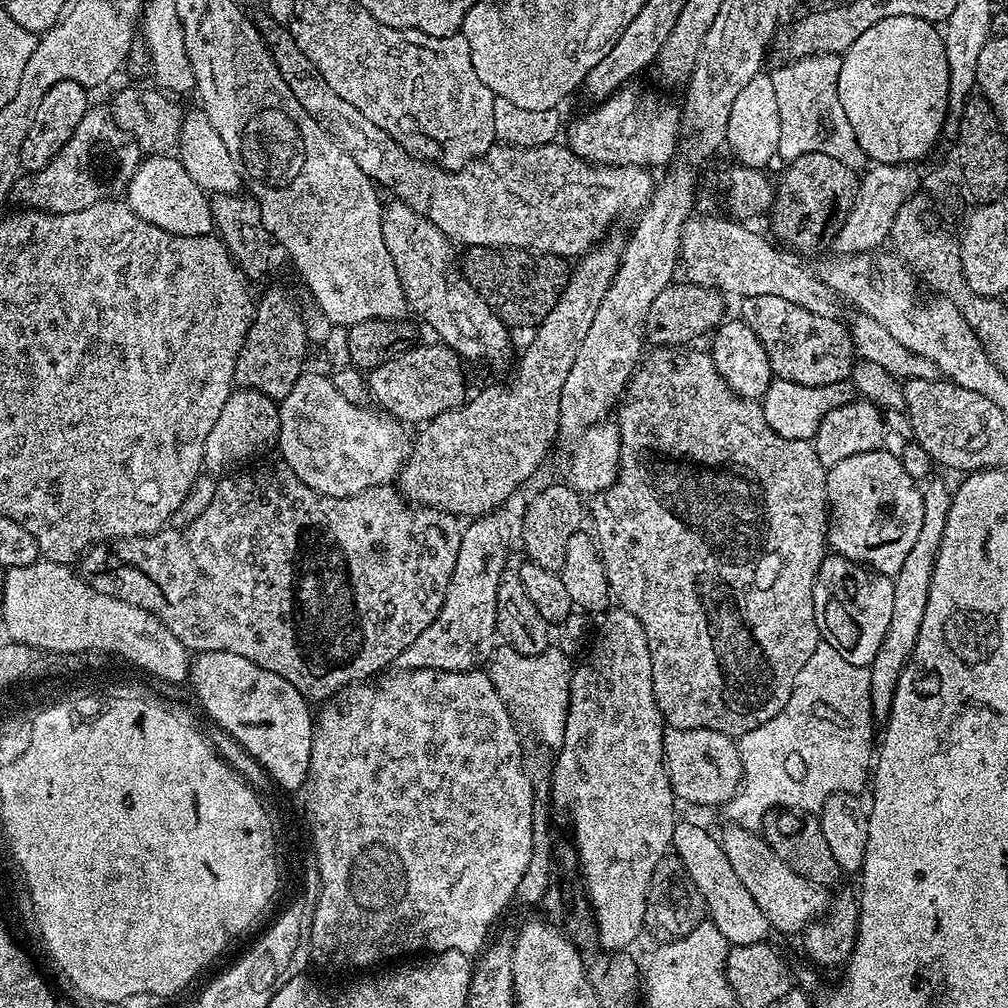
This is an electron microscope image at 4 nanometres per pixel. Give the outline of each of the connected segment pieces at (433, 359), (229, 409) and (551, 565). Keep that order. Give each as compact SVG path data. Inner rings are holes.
M431 343L409 346L405 352L390 358L390 362L382 362L382 366L369 368L366 372L369 397L373 401L377 400L381 404L379 407L393 420L405 425L423 425L446 410L460 407L466 399L465 365L461 357L446 344Z
M249 388L233 391L232 396L222 408L218 421L206 438L203 451L204 468L207 473L222 476L231 470L239 469L251 456L264 452L275 445L280 438L280 409L277 401L266 394Z
M548 484L536 497L527 501L522 526L522 549L531 563L542 566L551 572L559 572L562 562L566 562L566 545L570 542L570 534L581 531L586 520L586 504L581 493L571 484Z

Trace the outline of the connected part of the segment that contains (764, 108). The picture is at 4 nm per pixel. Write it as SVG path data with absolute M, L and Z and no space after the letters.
M761 72L750 78L730 108L725 143L736 156L737 163L745 168L767 169L768 164L777 159L781 138L782 114L776 96L772 76Z

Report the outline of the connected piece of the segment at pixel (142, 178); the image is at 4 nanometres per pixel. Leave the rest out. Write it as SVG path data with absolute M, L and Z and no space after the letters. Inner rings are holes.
M148 154L141 159L126 189L126 202L146 222L179 236L206 236L213 231L209 197L186 174L186 166L172 154Z

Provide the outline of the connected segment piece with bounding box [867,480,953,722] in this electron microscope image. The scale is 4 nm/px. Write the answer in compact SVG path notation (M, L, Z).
M932 480L922 488L922 530L918 530L918 539L914 547L906 554L902 562L902 570L892 577L894 582L894 607L890 613L890 626L886 629L886 638L882 638L882 646L878 646L878 654L874 654L874 662L867 669L870 674L870 702L872 703L872 719L876 722L887 721L890 706L894 702L894 690L898 690L898 678L902 678L902 670L914 650L914 642L918 642L918 630L922 630L922 617L926 614L926 602L930 600L930 578L934 578L934 562L938 562L938 550L942 546L942 534L946 534L946 518L952 505L953 489L948 488L944 480Z

